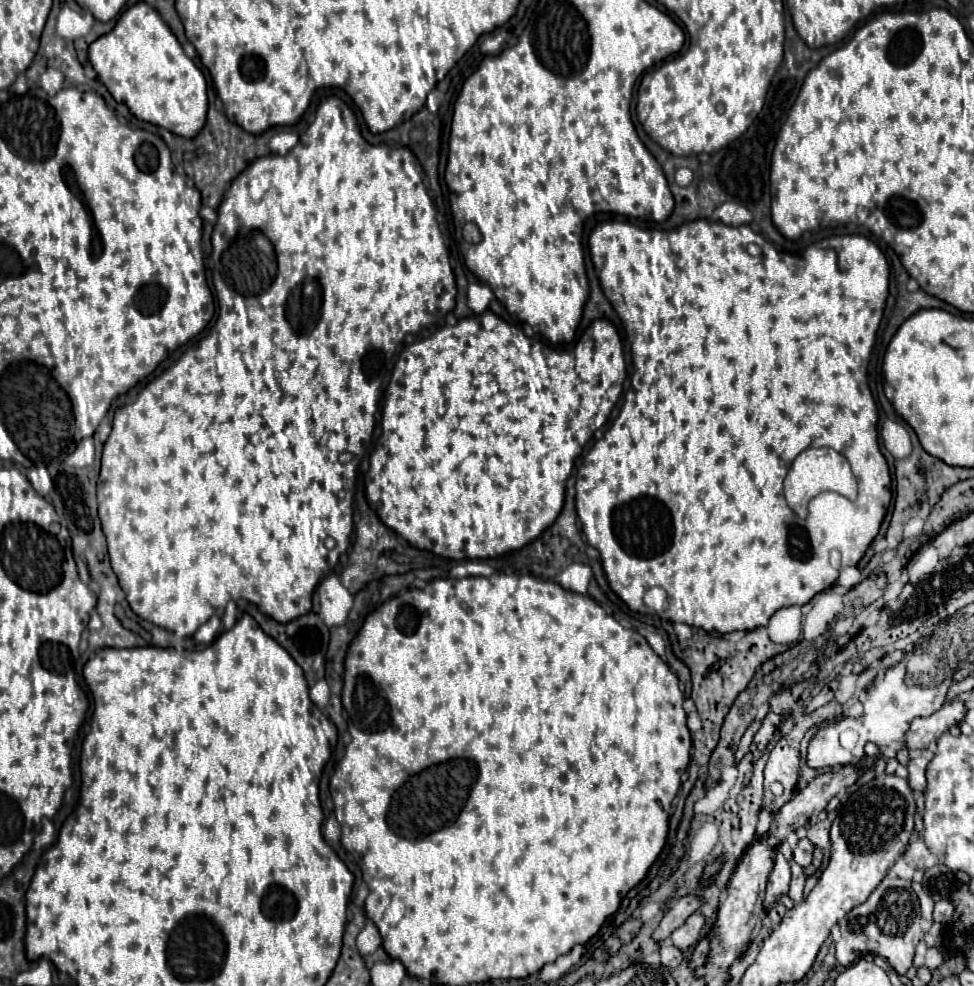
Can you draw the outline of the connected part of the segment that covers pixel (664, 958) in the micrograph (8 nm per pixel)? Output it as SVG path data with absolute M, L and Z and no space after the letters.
M665 943L661 945L661 963L669 969L677 969L683 963L683 953L673 943Z

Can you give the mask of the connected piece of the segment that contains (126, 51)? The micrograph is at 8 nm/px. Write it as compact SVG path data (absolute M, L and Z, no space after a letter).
M137 3L127 9L117 21L115 29L103 37L99 37L89 47L89 61L97 71L101 83L109 89L117 103L127 103L129 111L151 125L159 125L179 137L191 139L199 135L207 119L207 83L199 67L183 53L177 37L167 27L167 23L159 17L159 13L147 3Z

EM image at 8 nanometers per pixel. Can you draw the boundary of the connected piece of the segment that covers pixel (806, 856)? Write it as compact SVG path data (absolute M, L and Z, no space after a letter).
M801 839L793 851L793 861L801 867L809 867L813 861L813 845L809 839Z

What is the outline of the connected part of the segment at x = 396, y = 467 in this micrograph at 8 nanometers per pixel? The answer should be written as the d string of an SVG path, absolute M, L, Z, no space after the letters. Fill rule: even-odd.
M491 311L481 313L481 317L461 319L457 325L447 325L435 331L431 337L407 345L393 369L391 381L385 389L385 405L381 419L381 437L377 439L375 451L371 453L371 467L367 473L367 501L371 509L381 517L381 521L399 533L413 547L431 551L447 559L493 559L505 553L517 551L533 543L545 529L549 529L563 509L565 483L571 475L575 459L581 455L583 447L593 439L593 435L609 419L625 381L625 357L623 345L615 327L605 321L593 321L591 327L571 349L549 349L539 341L529 339L517 327L505 323Z

